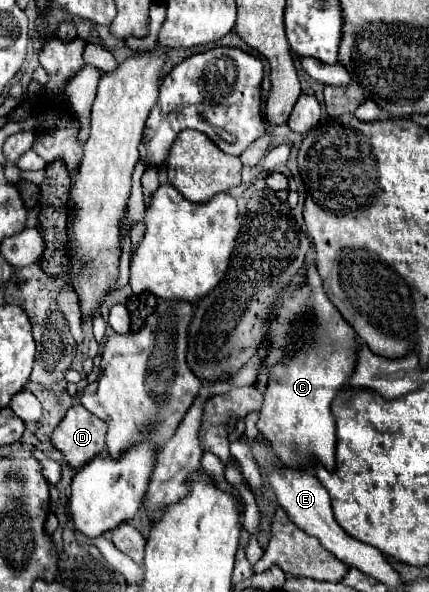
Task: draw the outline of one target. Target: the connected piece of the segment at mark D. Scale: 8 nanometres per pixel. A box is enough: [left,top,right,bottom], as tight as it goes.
[52,404,106,468]

